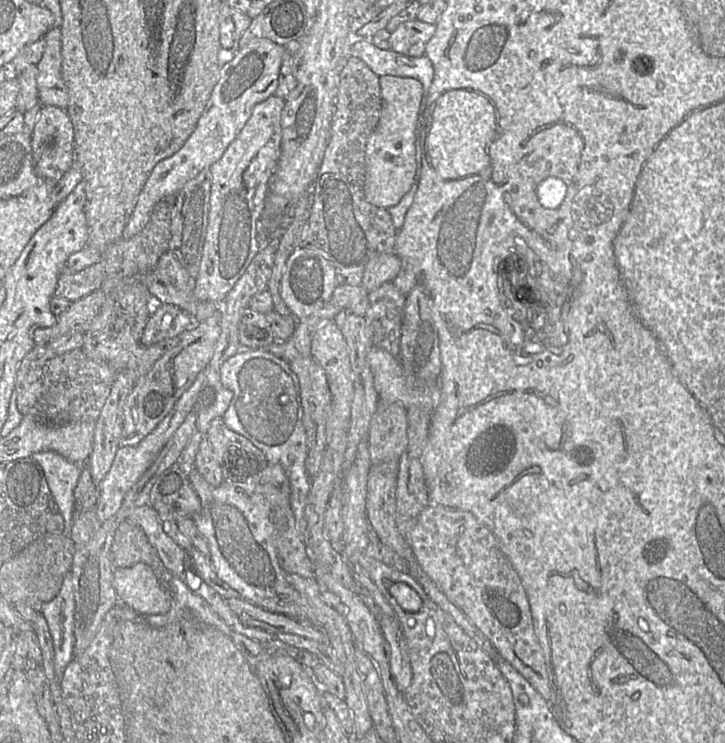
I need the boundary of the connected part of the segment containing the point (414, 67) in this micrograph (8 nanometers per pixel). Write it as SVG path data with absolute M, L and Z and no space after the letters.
M370 39L351 41L349 53L360 58L378 76L392 75L412 77L419 80L423 86L423 97L419 113L420 115L423 114L434 76L433 64L426 55L412 57L391 49L380 49Z

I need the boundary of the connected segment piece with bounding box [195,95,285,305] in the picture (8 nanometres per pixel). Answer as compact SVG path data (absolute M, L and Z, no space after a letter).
M271 95L257 104L250 118L222 157L210 166L210 209L195 287L195 296L199 301L210 301L222 305L228 293L261 249L257 226L280 157L281 118L284 105L285 100L276 95Z

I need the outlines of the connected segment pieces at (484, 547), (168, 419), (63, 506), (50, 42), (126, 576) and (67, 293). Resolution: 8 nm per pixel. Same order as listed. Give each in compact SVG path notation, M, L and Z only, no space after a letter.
M430 503L418 516L406 538L423 572L442 593L491 641L500 655L509 662L546 700L553 701L553 686L538 638L528 596L516 570L503 553L492 532L472 513Z
M204 370L198 374L194 383L186 390L176 402L168 415L156 426L156 428L142 439L138 444L119 447L109 472L97 485L98 501L96 504L97 516L101 523L111 518L121 507L125 496L138 482L142 475L154 463L158 455L183 423L189 412L194 409L199 393L205 381Z
M42 451L32 455L42 467L49 489L65 522L65 532L70 534L75 511L74 490L78 484L81 467L53 451Z
M51 28L44 36L45 49L37 64L37 89L41 106L66 109L69 93L62 78L61 29Z
M145 563L114 569L113 586L119 603L141 615L165 614L171 609L172 592Z
M95 263L82 271L65 268L59 276L54 295L76 302L101 289L105 277L102 263Z

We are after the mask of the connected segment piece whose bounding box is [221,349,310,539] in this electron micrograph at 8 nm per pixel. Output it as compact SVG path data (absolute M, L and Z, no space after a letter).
M267 349L241 350L222 365L221 381L233 392L223 415L226 426L259 448L268 463L283 467L290 485L290 507L303 539L307 530L304 508L310 491L310 478L305 467L308 447L297 375L287 361Z

